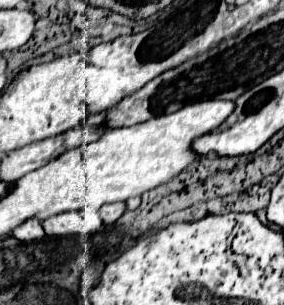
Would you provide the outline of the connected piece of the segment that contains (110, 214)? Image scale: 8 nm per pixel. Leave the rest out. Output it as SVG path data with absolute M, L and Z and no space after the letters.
M109 203L99 209L103 223L115 223L125 213L125 203Z

